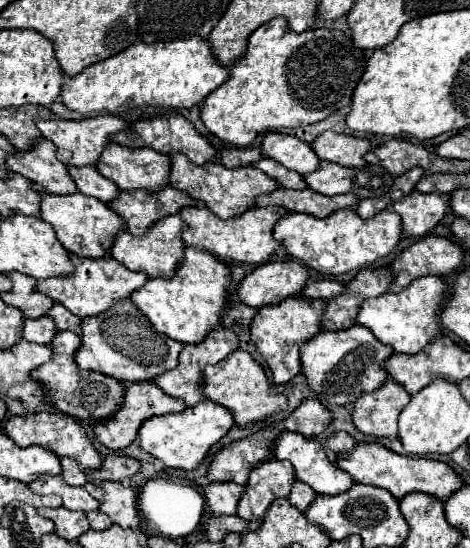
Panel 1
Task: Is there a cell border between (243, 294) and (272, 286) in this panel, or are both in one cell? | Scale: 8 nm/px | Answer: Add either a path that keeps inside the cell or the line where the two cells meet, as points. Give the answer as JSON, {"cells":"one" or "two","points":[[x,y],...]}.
{"cells":"one","points":[[257,276]]}

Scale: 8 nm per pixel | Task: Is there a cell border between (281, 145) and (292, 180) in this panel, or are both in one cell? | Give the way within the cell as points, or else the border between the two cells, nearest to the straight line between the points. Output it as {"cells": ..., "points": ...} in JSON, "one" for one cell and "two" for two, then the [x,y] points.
{"cells":"two","points":[[263,158],[273,159],[286,169],[291,169],[304,176]]}

